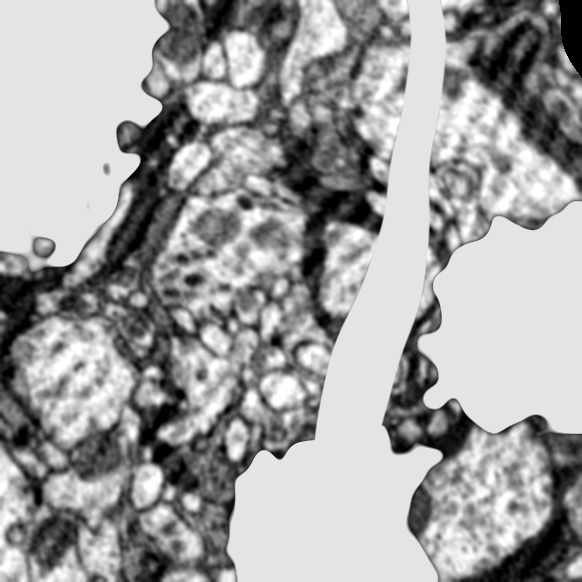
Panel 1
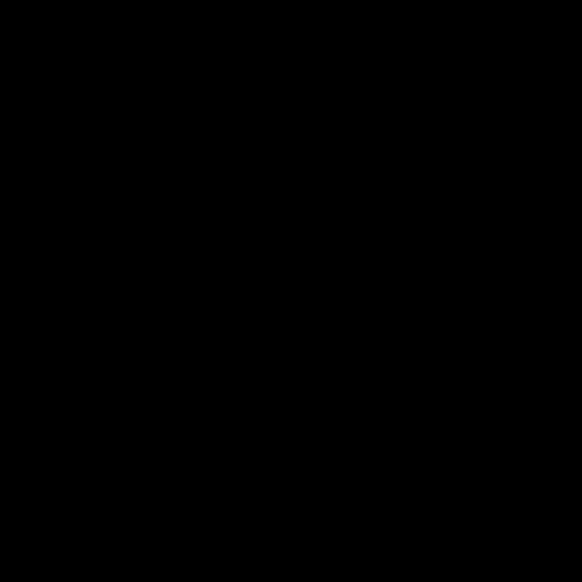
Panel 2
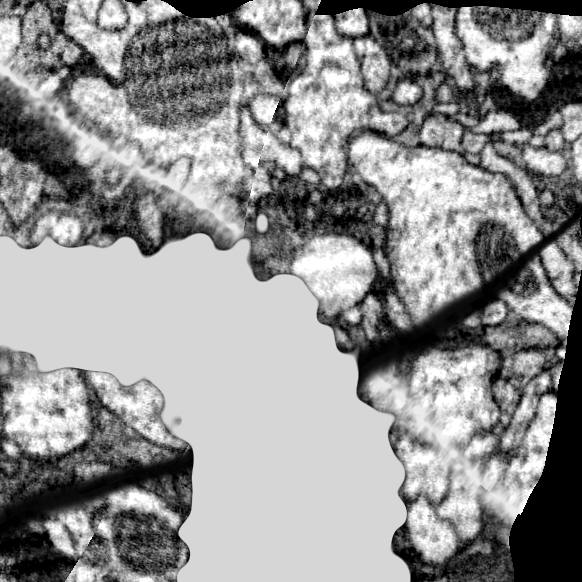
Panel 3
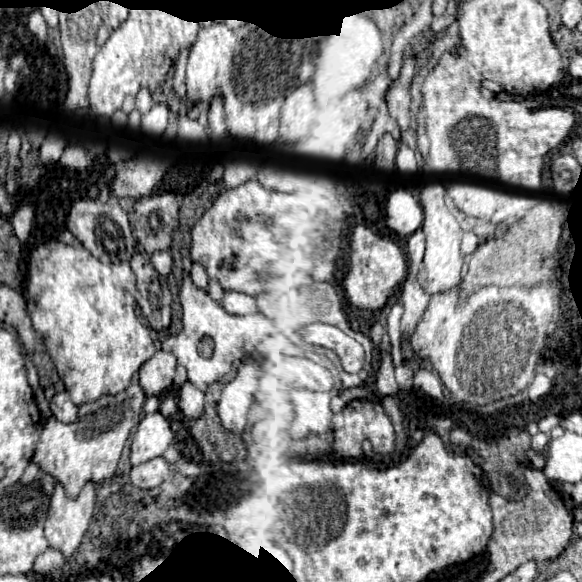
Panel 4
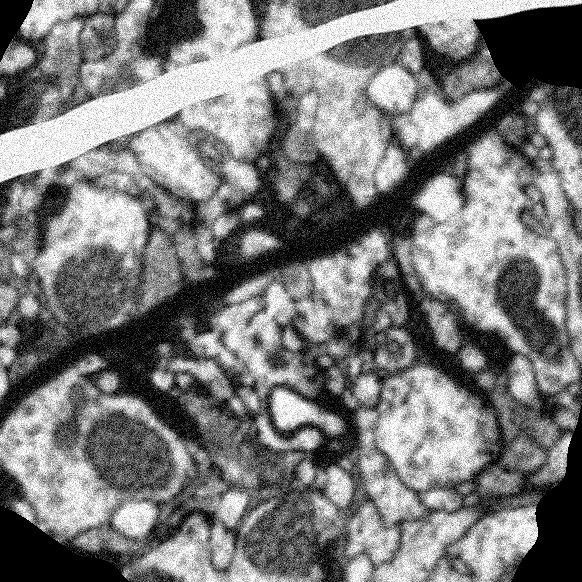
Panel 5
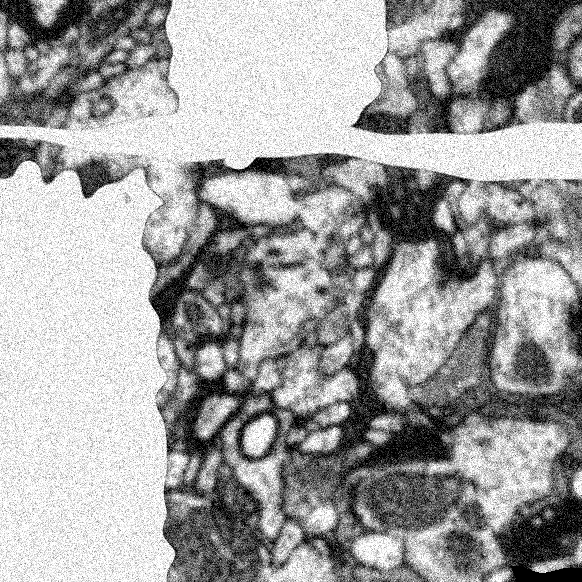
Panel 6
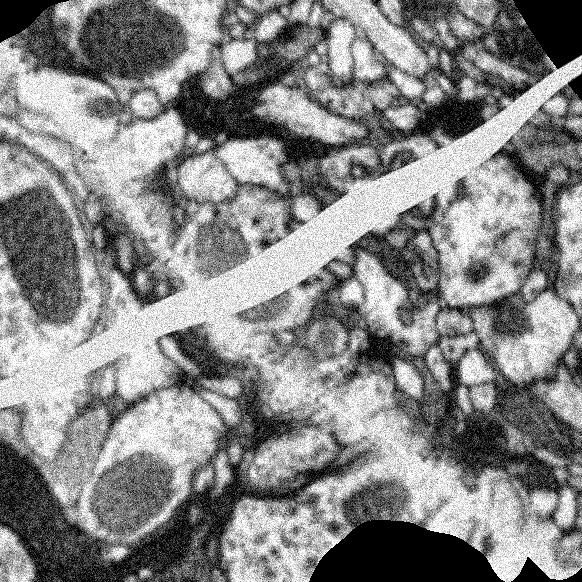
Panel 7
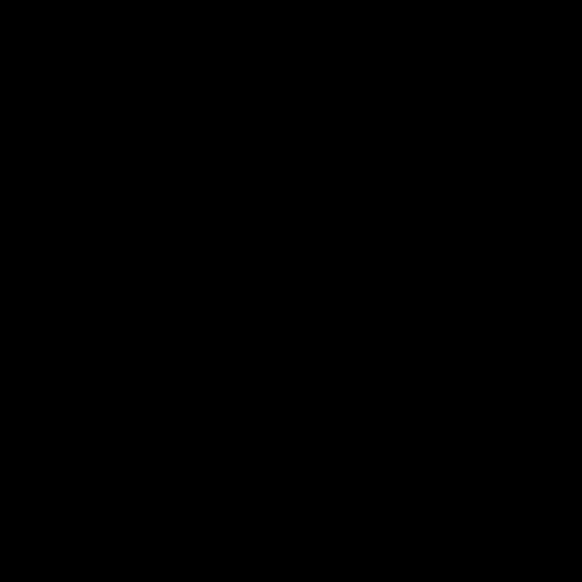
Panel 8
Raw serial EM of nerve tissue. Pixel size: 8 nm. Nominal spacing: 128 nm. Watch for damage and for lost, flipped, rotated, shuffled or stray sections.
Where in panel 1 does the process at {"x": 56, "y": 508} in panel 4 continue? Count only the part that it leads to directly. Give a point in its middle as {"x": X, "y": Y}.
{"x": 99, "y": 552}

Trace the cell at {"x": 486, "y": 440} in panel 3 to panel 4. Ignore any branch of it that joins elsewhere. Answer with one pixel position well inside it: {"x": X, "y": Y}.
{"x": 62, "y": 407}

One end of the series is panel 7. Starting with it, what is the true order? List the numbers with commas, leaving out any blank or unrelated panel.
7, 4, 1, 5, 6, 3

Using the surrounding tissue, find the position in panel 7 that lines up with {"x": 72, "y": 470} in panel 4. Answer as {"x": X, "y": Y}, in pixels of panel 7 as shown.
{"x": 538, "y": 347}

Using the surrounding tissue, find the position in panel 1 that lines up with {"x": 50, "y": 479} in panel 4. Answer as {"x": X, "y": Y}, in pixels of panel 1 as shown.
{"x": 70, "y": 529}

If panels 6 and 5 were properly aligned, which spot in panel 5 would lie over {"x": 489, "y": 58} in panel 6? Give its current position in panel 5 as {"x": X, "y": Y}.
{"x": 212, "y": 40}

